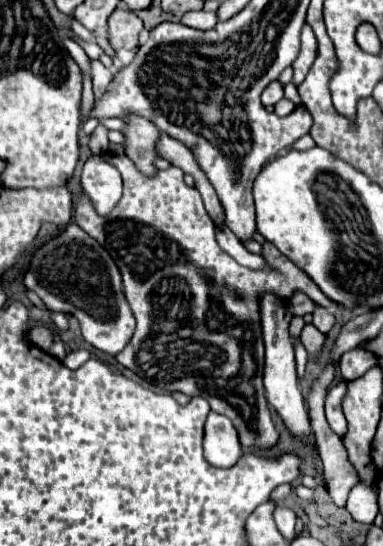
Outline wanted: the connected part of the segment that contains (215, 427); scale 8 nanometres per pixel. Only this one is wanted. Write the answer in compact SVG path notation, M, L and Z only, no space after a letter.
M209 412L205 422L203 452L205 452L205 458L217 468L231 468L239 460L239 456L243 454L243 448L239 444L237 430L233 428L227 416Z

